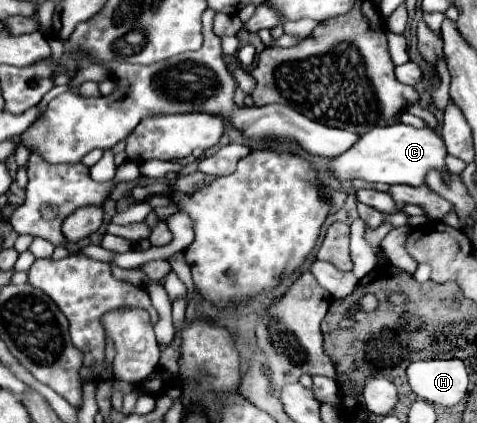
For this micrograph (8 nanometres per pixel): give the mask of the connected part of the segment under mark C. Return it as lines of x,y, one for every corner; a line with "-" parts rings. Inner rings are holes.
396,123
390,127
378,127
370,133
362,135
360,141
350,147
342,157
332,159
332,171
338,179
364,179
370,183
386,183
386,185
410,185
410,187
424,187
426,175
436,169
442,173
444,181
448,181
448,167
446,167
446,145
442,137
438,137
430,127
414,129
404,123

